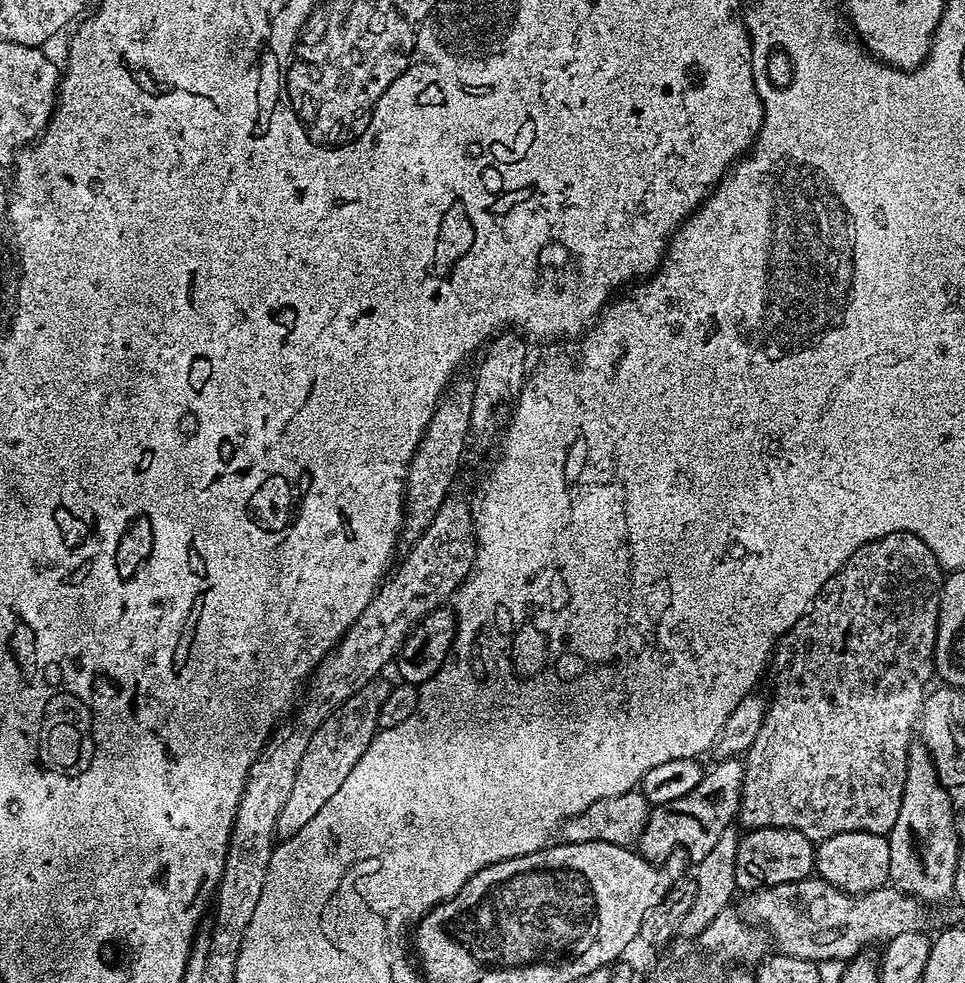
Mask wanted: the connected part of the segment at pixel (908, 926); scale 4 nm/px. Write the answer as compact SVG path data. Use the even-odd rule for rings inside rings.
M811 876L805 880L799 880L798 883L765 885L755 890L756 892L748 895L740 906L741 915L755 925L766 926L776 946L775 951L779 955L802 958L815 964L822 963L822 960L846 962L867 949L864 947L869 943L872 944L878 940L886 942L897 937L898 934L925 929L921 918L916 916L910 904L911 896L891 886L883 886L861 894L851 894L818 876Z

